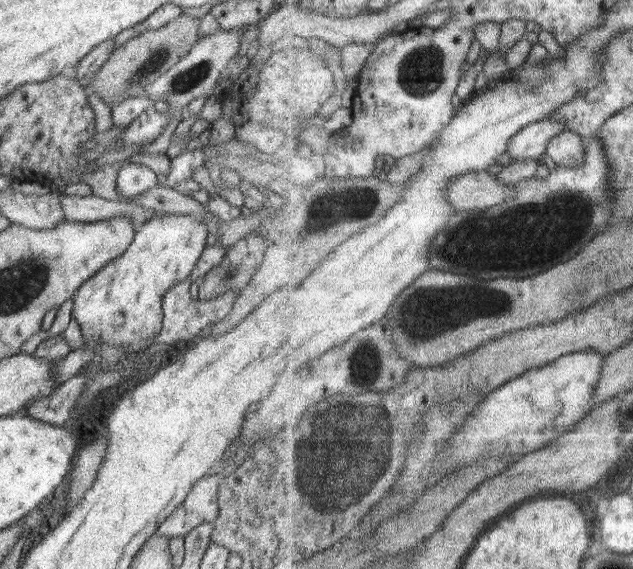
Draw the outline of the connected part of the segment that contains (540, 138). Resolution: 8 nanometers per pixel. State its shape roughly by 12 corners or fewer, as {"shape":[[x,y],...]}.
{"shape":[[549,117],[511,139],[515,160],[541,159],[568,126]]}

